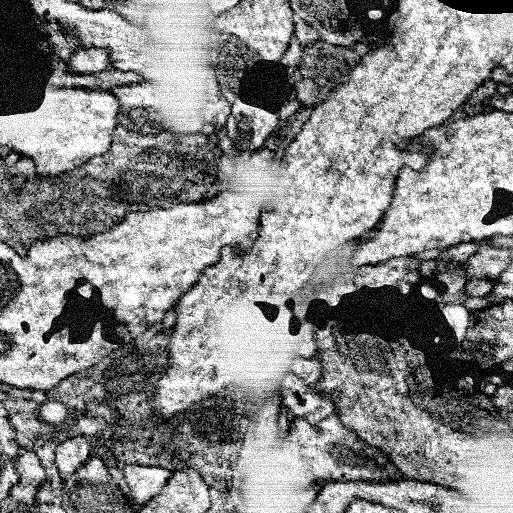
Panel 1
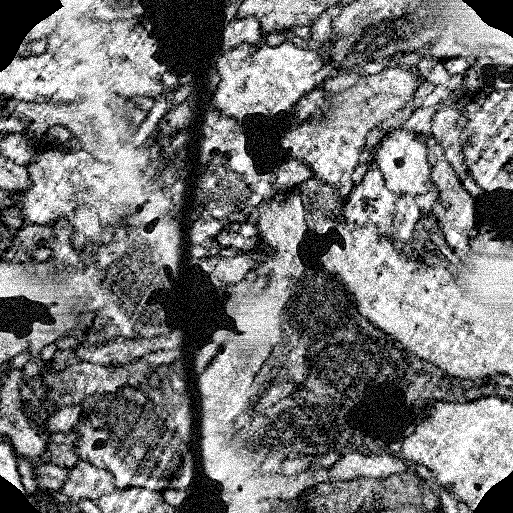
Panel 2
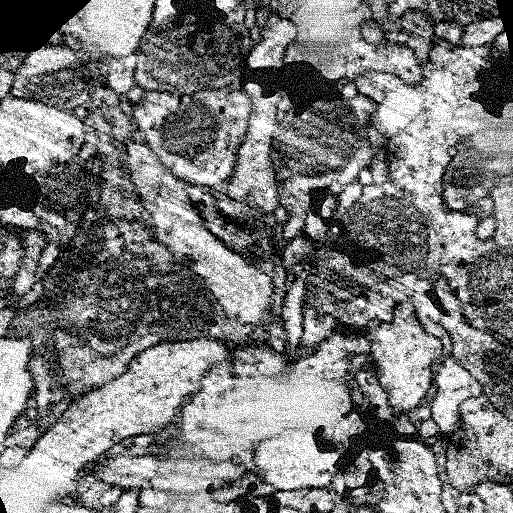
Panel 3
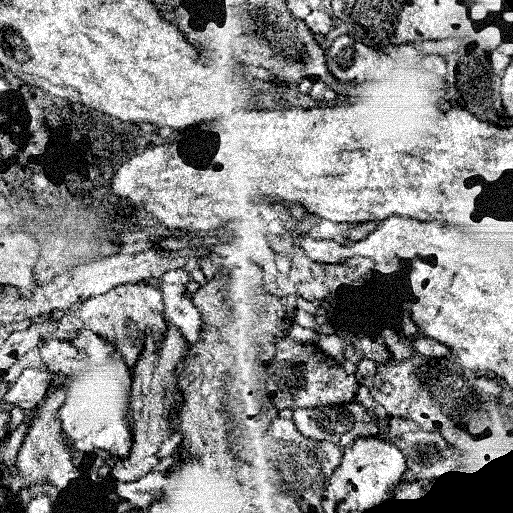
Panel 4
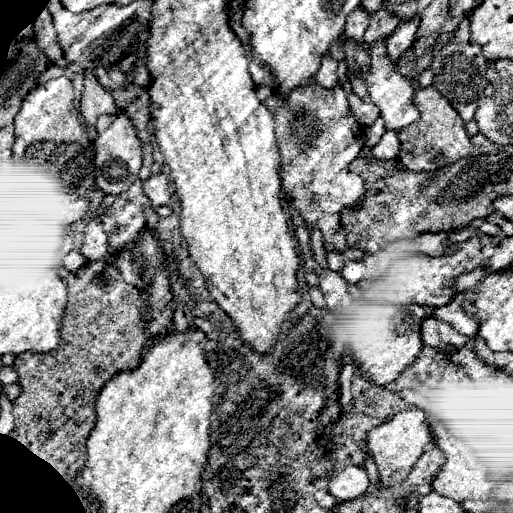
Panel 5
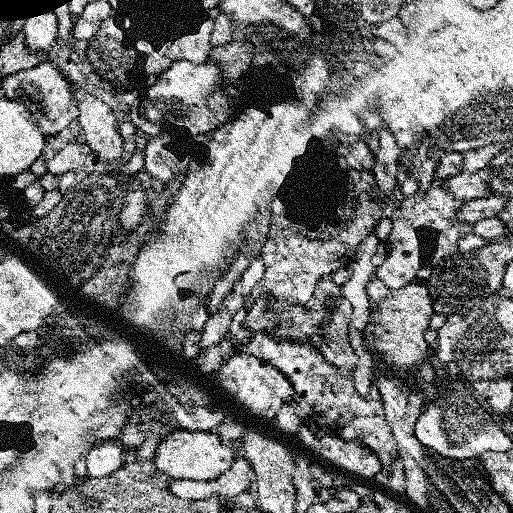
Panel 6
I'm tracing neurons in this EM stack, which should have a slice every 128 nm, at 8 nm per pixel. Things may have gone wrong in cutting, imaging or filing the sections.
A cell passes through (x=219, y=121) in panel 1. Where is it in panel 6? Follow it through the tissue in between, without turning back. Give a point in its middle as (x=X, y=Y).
(x=72, y=156)

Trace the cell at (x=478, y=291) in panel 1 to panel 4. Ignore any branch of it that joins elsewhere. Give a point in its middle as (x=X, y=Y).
(x=376, y=351)

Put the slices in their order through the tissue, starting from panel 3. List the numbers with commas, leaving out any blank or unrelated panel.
3, 2, 6, 5, 4, 1

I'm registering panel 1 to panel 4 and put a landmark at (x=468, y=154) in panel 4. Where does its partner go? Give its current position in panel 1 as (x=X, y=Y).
(x=402, y=81)

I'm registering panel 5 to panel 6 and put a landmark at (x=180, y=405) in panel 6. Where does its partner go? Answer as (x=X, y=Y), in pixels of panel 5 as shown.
(x=364, y=407)

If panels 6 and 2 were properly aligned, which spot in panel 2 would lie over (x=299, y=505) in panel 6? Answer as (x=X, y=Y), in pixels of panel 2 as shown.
(x=380, y=69)

